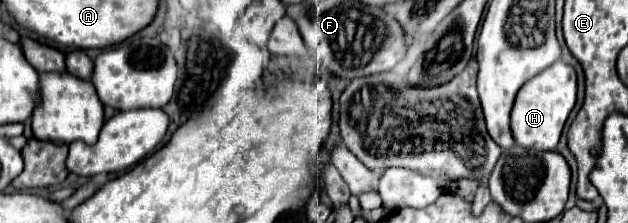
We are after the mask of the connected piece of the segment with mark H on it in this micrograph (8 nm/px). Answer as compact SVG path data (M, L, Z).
M555 62L551 68L539 72L539 76L525 82L515 98L515 106L511 110L511 134L515 142L523 148L533 150L555 150L559 144L565 120L573 110L577 100L577 76L571 66L565 62Z

